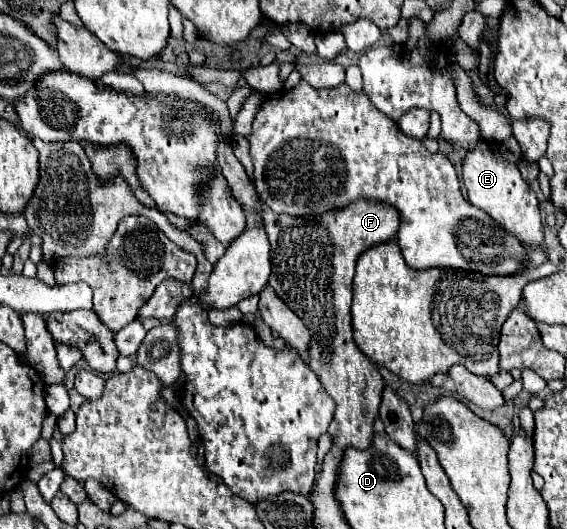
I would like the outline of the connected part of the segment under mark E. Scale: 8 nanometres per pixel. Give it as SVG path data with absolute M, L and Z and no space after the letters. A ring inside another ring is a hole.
M480 141L472 151L466 153L462 159L462 181L468 191L468 201L484 209L492 219L496 219L508 233L516 235L528 249L544 247L544 235L542 235L542 219L538 211L538 199L536 193L530 189L530 185L522 179L518 167L510 163L496 145L490 145L486 141Z

